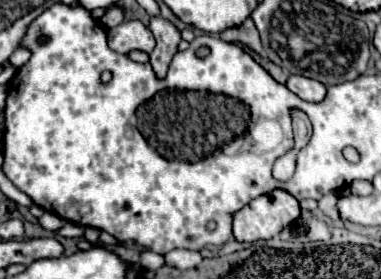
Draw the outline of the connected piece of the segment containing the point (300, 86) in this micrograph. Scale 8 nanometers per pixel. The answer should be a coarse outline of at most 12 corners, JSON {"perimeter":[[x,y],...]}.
{"perimeter":[[288,76],[286,88],[302,100],[320,102],[326,88],[318,80]]}

